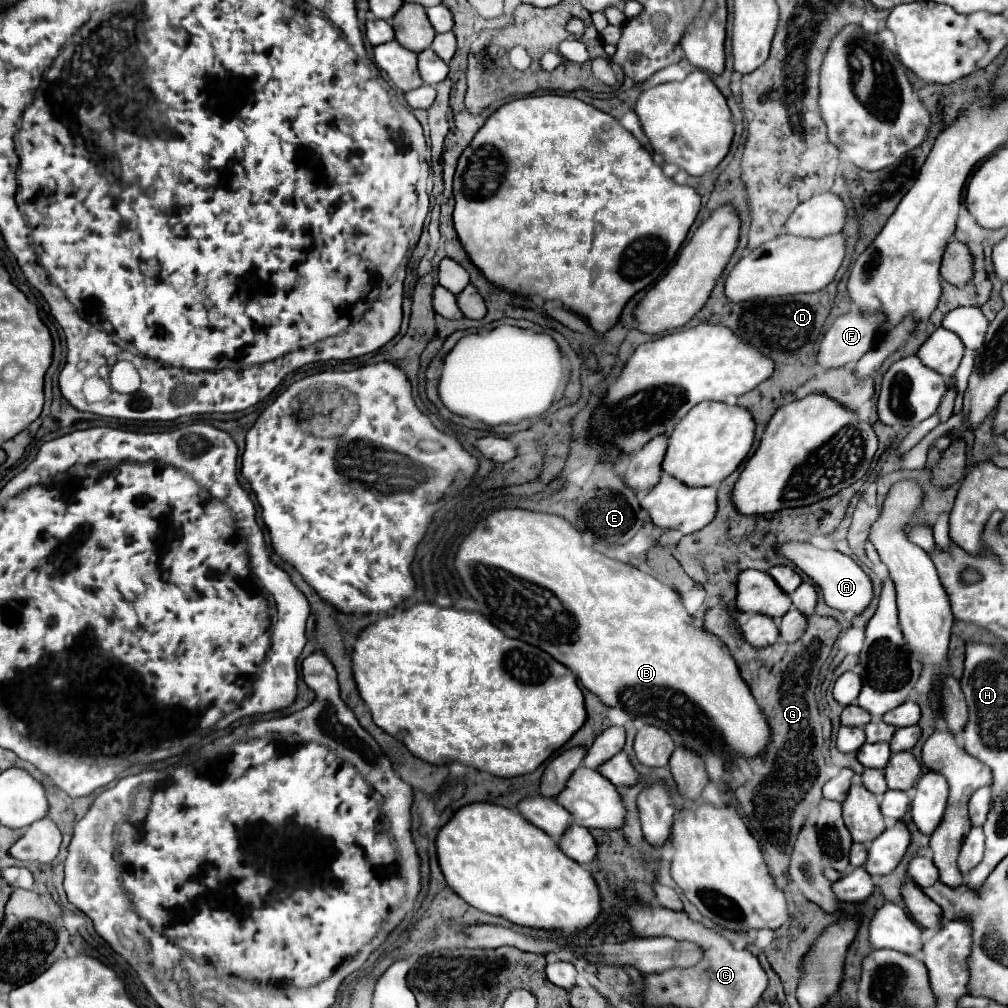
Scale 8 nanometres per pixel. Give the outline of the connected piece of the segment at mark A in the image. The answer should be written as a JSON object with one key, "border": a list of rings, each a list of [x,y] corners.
{"border":[[[785,543],[779,547],[779,551],[791,559],[799,569],[803,569],[813,581],[815,585],[821,587],[823,591],[823,599],[829,607],[847,613],[847,615],[861,615],[873,601],[873,583],[867,577],[867,573],[847,555],[839,553],[839,551],[825,551],[825,549],[817,549],[811,543]]]}

